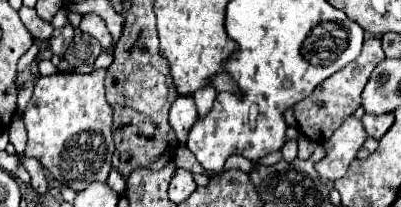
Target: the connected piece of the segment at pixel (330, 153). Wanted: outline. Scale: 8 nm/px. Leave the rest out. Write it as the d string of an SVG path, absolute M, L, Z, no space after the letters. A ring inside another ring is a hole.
M348 117L342 123L342 127L326 143L322 143L322 147L326 149L326 155L322 161L314 165L320 179L322 181L340 179L346 173L348 163L356 157L356 151L360 149L364 141L366 141L366 131L360 119Z

